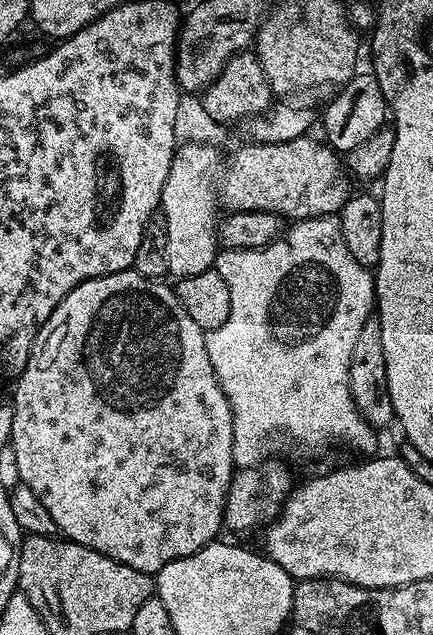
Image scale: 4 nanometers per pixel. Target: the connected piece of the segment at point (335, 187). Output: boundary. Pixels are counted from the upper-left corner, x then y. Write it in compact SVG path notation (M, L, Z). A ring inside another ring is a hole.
M310 137L240 147L227 162L225 159L220 174L221 205L230 212L259 210L280 214L286 220L337 215L350 199L351 179L335 150Z

